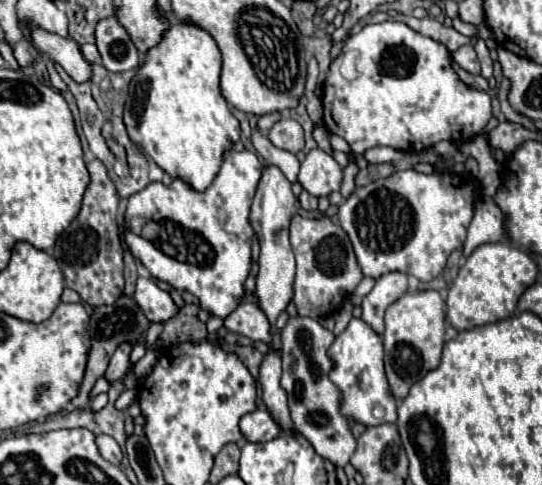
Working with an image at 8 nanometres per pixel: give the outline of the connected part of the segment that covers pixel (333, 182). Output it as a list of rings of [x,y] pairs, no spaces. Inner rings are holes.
[[[314,148],[302,162],[298,180],[302,188],[308,190],[312,196],[328,196],[330,192],[340,190],[342,168],[330,154],[320,148]]]

